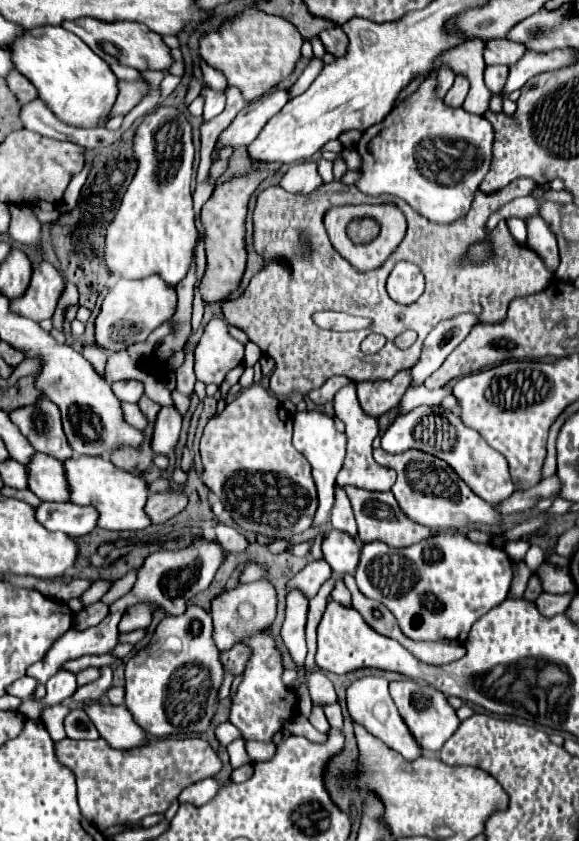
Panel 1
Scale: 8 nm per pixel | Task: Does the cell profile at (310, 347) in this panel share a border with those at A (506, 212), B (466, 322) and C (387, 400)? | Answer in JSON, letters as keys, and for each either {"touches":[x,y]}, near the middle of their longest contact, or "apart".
{"A":{"touches":[498,209]},"B":{"touches":[437,324]},"C":{"touches":[383,378]}}

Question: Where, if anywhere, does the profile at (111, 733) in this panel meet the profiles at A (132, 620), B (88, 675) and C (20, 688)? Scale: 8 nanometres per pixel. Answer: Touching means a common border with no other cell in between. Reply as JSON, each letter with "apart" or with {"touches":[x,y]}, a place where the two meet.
{"A":"apart","B":"apart","C":"apart"}

